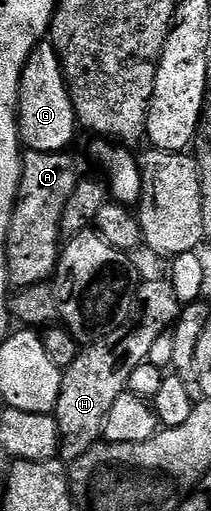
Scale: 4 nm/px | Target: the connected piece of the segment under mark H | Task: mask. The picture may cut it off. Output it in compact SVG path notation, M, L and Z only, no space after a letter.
M169 280L146 281L143 285L141 282L134 291L133 313L125 323L98 341L89 342L78 352L76 363L62 374L60 395L52 414L58 420L61 460L69 463L80 459L80 455L103 440L104 423L108 411L112 411L112 403L127 392L126 384L132 379L132 371L149 362L152 343L156 343L156 339L160 339L179 317L180 302Z

